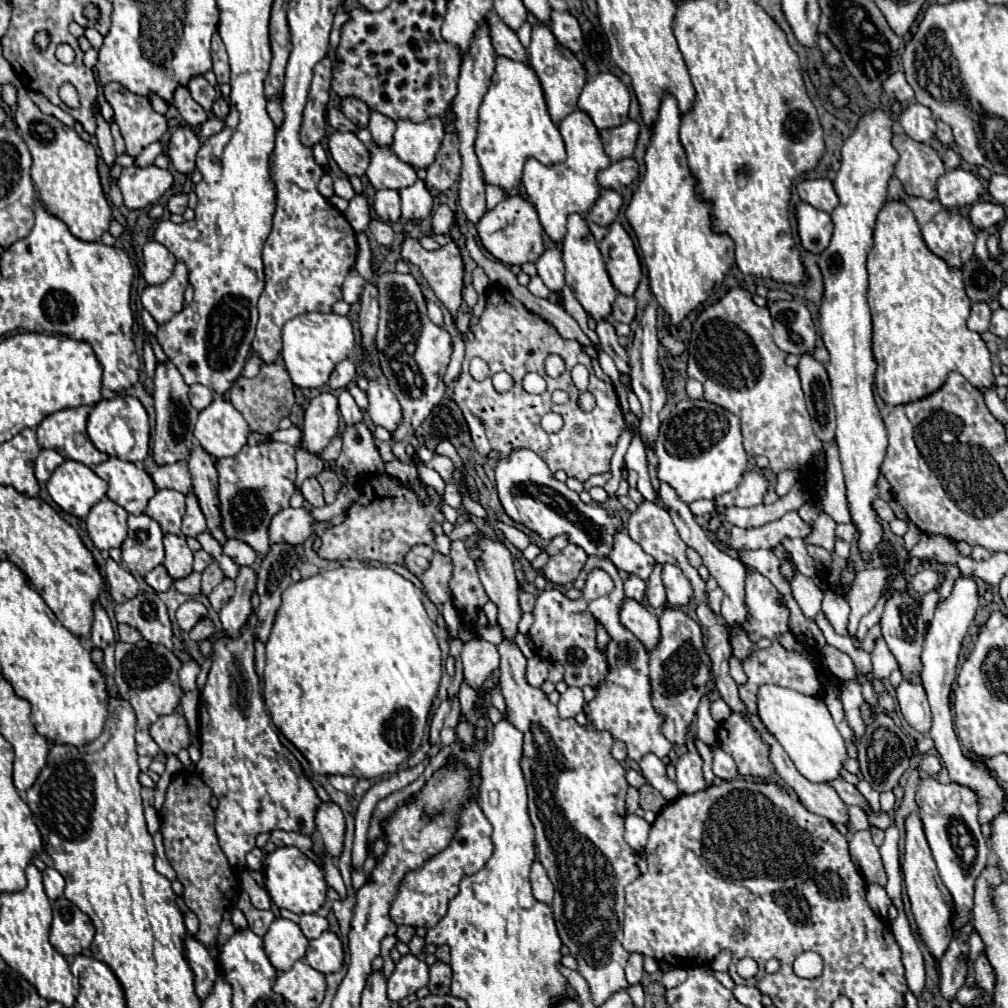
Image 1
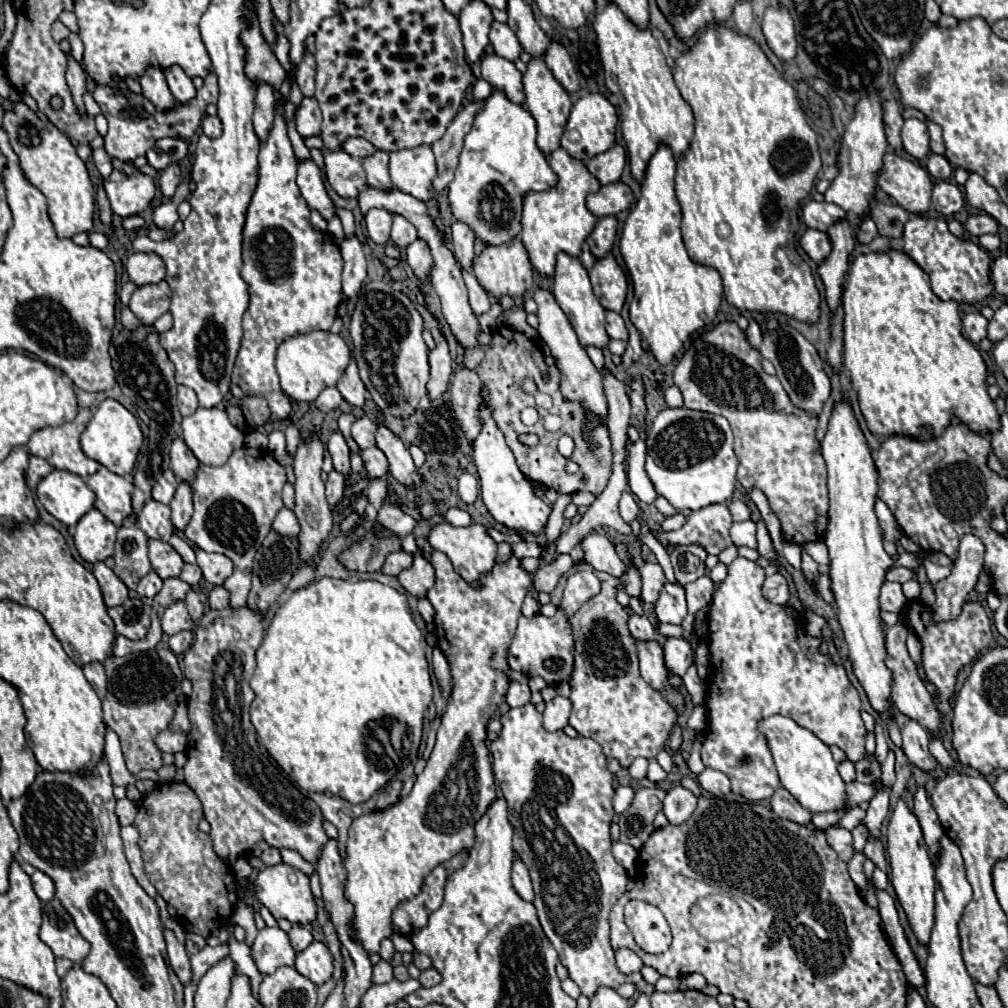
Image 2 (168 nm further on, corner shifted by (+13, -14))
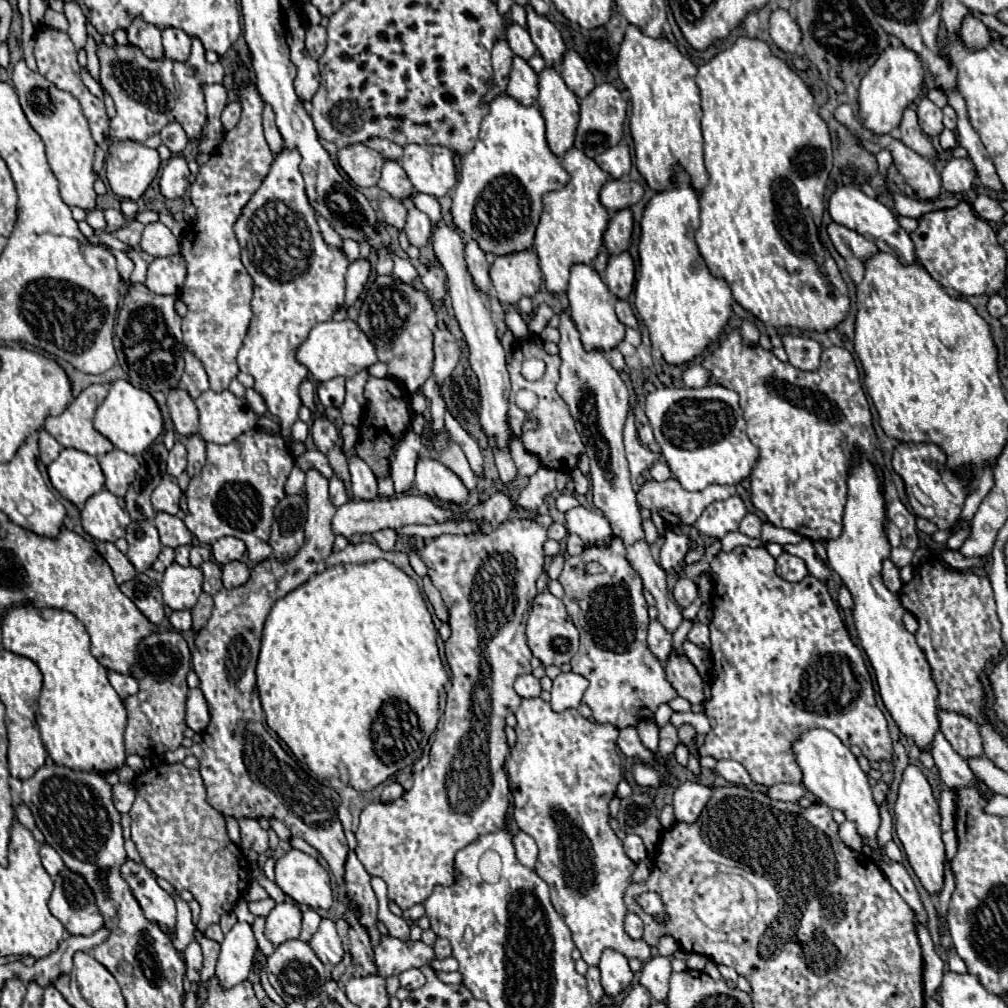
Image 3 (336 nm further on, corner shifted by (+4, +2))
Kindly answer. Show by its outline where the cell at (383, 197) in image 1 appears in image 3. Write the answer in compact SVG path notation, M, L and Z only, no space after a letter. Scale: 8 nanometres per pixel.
M385 196L379 202L379 210L383 216L383 222L389 226L395 226L397 230L403 230L405 226L405 216L407 216L407 208L401 200L393 198L393 196Z

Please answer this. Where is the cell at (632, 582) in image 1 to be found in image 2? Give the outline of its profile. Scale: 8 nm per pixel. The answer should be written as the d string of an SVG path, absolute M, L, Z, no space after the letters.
M626 608L626 612L630 614L628 626L630 626L632 636L634 636L636 640L654 640L656 630L654 630L654 626L650 624L650 620L648 620L646 616L636 616L630 608Z

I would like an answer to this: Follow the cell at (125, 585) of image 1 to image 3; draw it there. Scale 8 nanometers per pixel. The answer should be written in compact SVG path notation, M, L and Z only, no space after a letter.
M111 542L107 544L105 560L107 560L107 564L109 564L111 570L113 570L113 576L115 576L115 582L117 582L117 584L123 584L123 582L135 578L135 574L137 574L135 566L133 566L133 564L127 560L127 556L121 554L121 552L115 548L115 544L111 544Z

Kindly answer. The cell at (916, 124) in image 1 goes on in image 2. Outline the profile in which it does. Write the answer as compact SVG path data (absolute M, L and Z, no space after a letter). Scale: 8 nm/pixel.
M908 118L902 128L902 142L904 142L904 150L910 156L914 156L916 160L922 160L930 152L930 146L928 146L930 134L928 134L926 122L918 118Z

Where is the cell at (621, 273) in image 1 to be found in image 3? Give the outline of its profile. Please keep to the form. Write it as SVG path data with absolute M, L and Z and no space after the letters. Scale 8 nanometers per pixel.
M629 252L609 256L607 268L603 272L603 280L617 298L627 300L635 284L635 268L633 268L633 260Z

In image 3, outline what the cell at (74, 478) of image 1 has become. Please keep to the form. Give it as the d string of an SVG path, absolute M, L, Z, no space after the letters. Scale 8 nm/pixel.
M65 448L59 458L47 466L47 472L53 488L77 508L101 492L105 482L97 458L73 448Z

